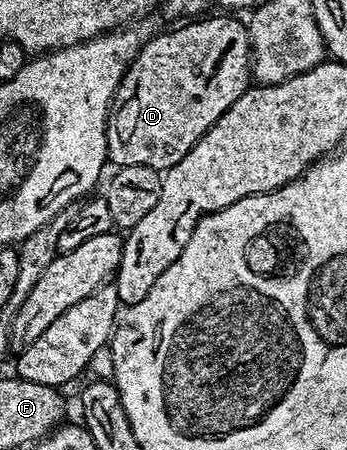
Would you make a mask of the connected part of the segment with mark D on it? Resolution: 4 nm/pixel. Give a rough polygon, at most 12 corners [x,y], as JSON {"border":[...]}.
{"border":[[238,16],[141,43],[106,113],[115,167],[175,166],[252,82]]}

